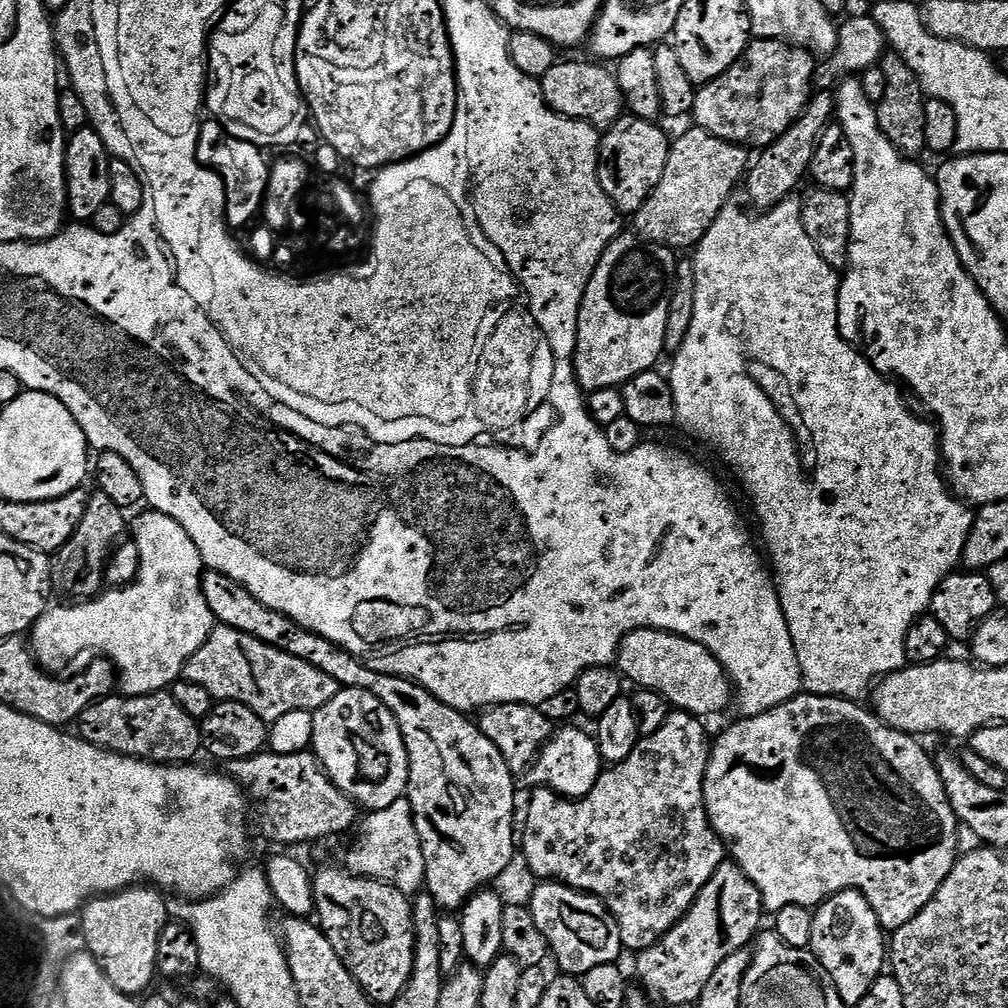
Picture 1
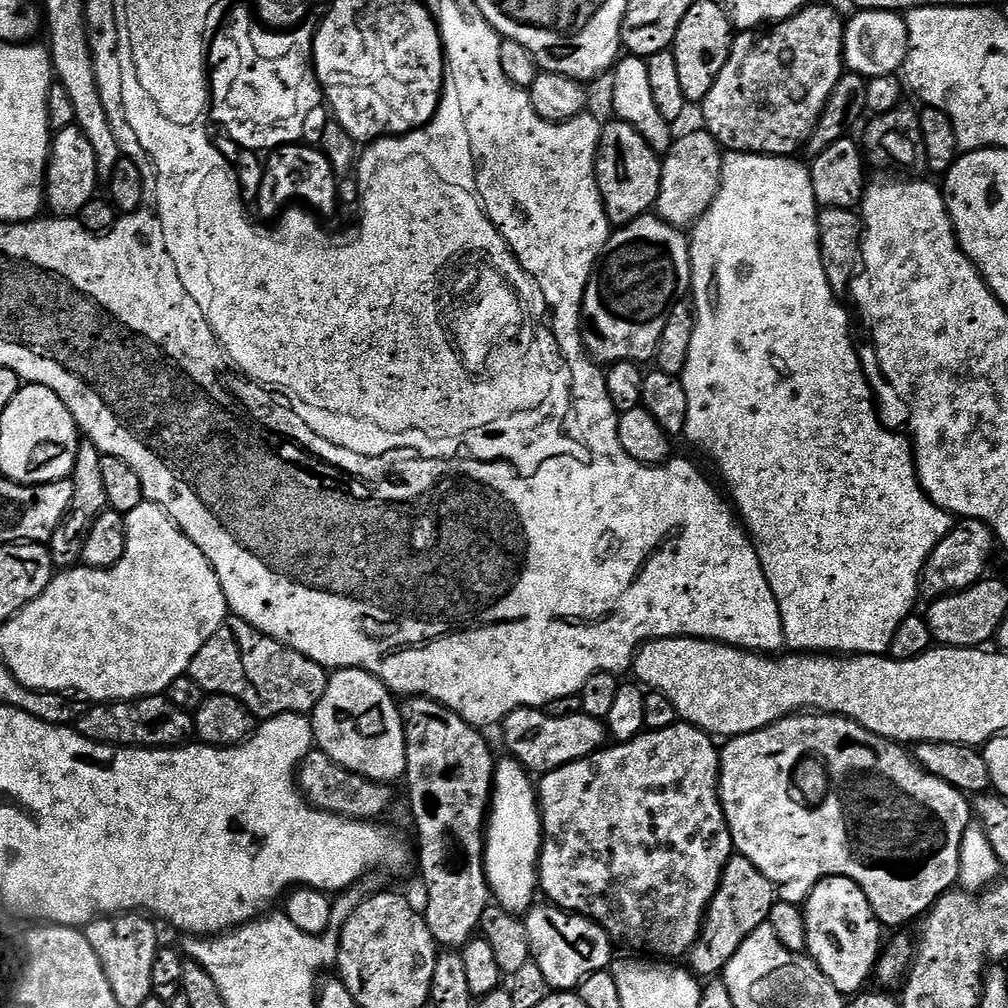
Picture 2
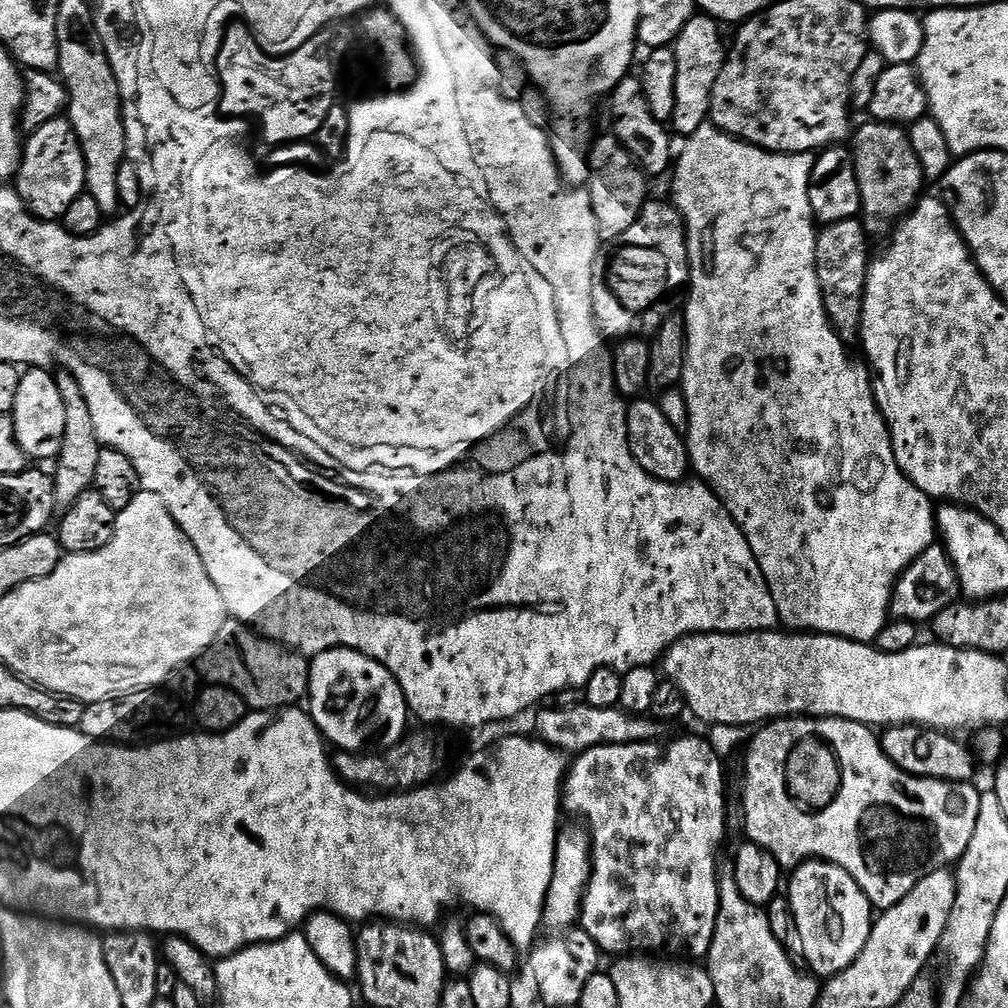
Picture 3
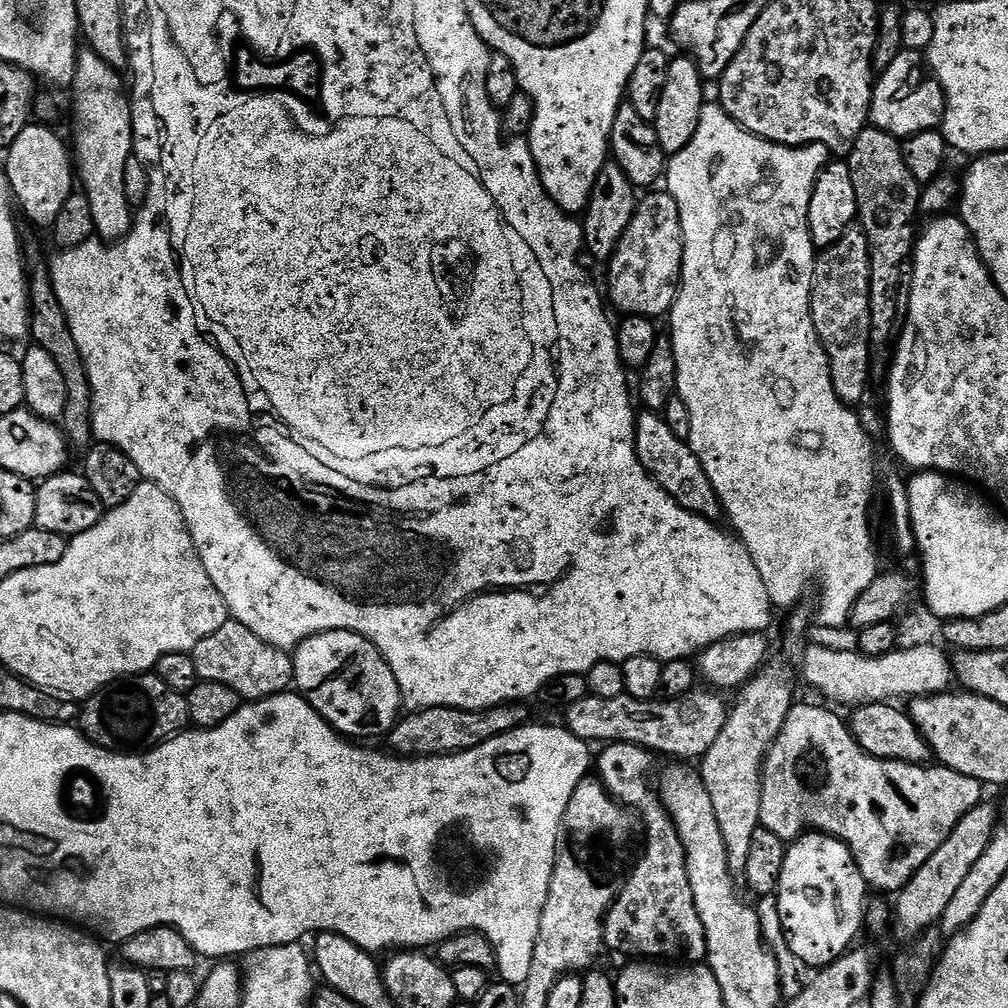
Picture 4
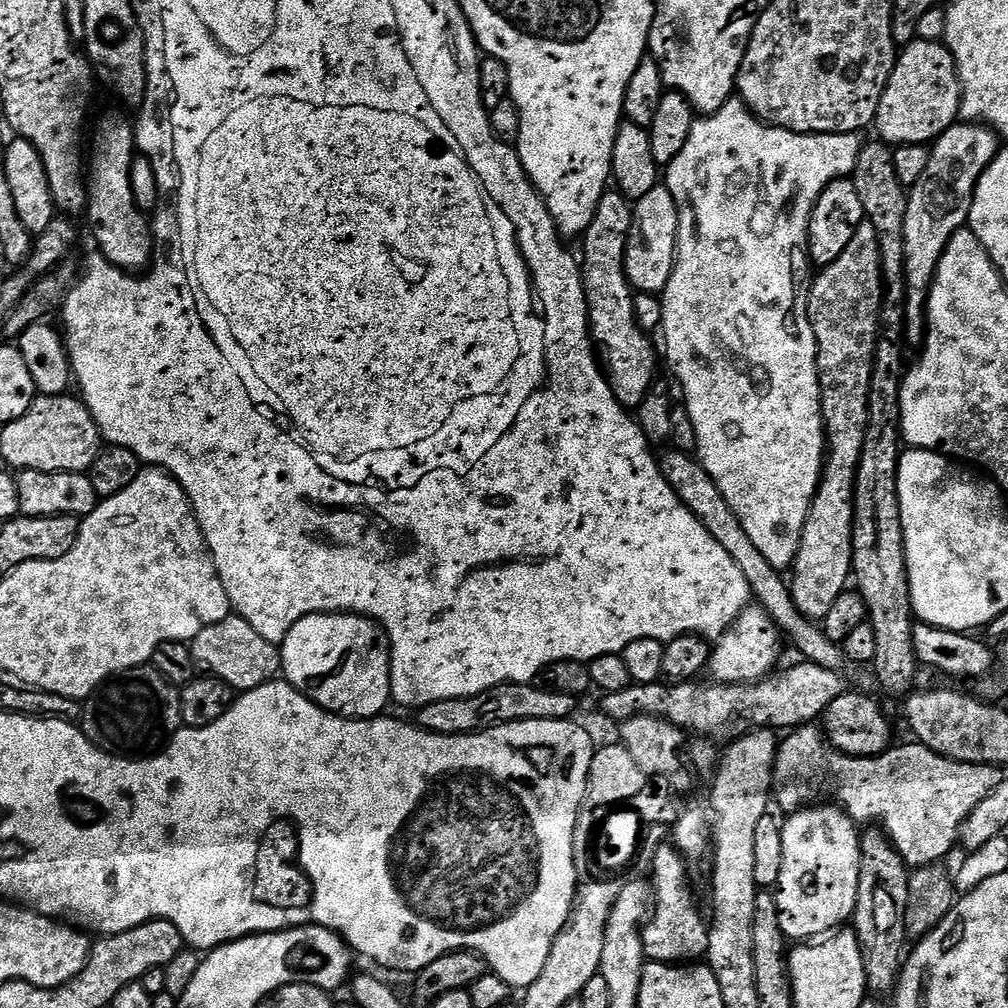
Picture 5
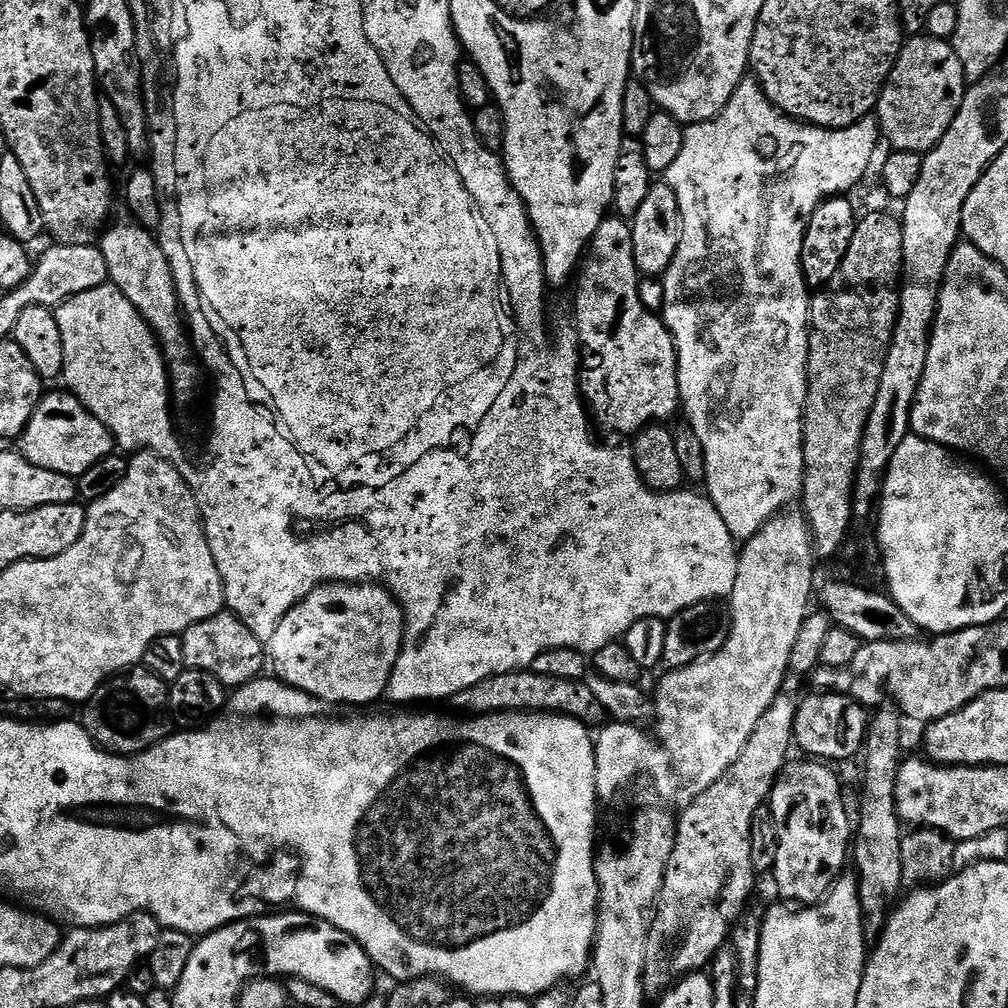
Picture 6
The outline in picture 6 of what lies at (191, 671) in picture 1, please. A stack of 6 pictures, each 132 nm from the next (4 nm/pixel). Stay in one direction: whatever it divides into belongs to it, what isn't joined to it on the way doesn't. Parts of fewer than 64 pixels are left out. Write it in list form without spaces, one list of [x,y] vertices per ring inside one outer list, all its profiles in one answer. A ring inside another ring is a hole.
[[[221,614],[214,618],[206,618],[194,626],[190,626],[180,636],[182,654],[186,654],[186,669],[197,668],[203,672],[214,674],[225,689],[235,690],[250,683],[261,675],[266,668],[265,641],[254,638],[250,630],[241,620],[231,614]]]

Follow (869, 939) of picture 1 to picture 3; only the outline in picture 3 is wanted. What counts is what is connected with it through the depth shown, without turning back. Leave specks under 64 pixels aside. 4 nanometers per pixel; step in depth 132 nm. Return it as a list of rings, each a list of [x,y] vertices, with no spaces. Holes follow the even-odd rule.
[[[807,860],[799,864],[791,873],[792,881],[787,881],[786,895],[794,922],[798,926],[798,938],[802,938],[803,963],[809,964],[811,975],[817,978],[836,976],[846,971],[862,954],[872,933],[874,909],[866,894],[836,864],[824,860]]]

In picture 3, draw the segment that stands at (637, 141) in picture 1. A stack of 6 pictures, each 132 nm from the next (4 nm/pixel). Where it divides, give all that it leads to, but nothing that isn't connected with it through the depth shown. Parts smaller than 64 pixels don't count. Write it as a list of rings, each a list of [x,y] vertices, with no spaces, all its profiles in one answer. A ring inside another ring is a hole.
[[[605,134],[593,142],[588,152],[591,169],[586,185],[586,191],[590,194],[590,202],[594,206],[594,218],[598,222],[598,234],[601,241],[615,242],[638,218],[638,214],[650,199],[648,193],[649,177],[636,163],[636,160],[622,146],[622,142],[616,136]]]

